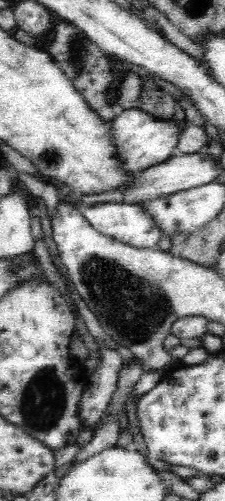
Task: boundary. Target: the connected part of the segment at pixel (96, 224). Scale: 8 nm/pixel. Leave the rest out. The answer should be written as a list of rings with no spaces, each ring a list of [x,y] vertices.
[[[105,202],[84,207],[81,211],[95,230],[135,248],[153,248],[161,238],[155,221],[137,205]]]

